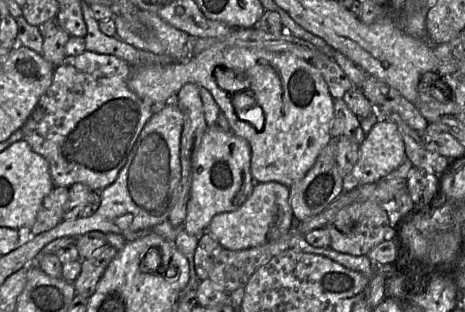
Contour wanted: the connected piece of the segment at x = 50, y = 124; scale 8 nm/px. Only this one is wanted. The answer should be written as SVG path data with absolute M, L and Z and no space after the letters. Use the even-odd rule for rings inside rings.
M87 50L77 56L67 56L54 69L50 87L21 128L23 140L48 161L54 187L70 188L75 183L83 183L93 192L100 192L116 180L142 129L153 115L152 107L128 87L131 72L132 66L124 60Z

